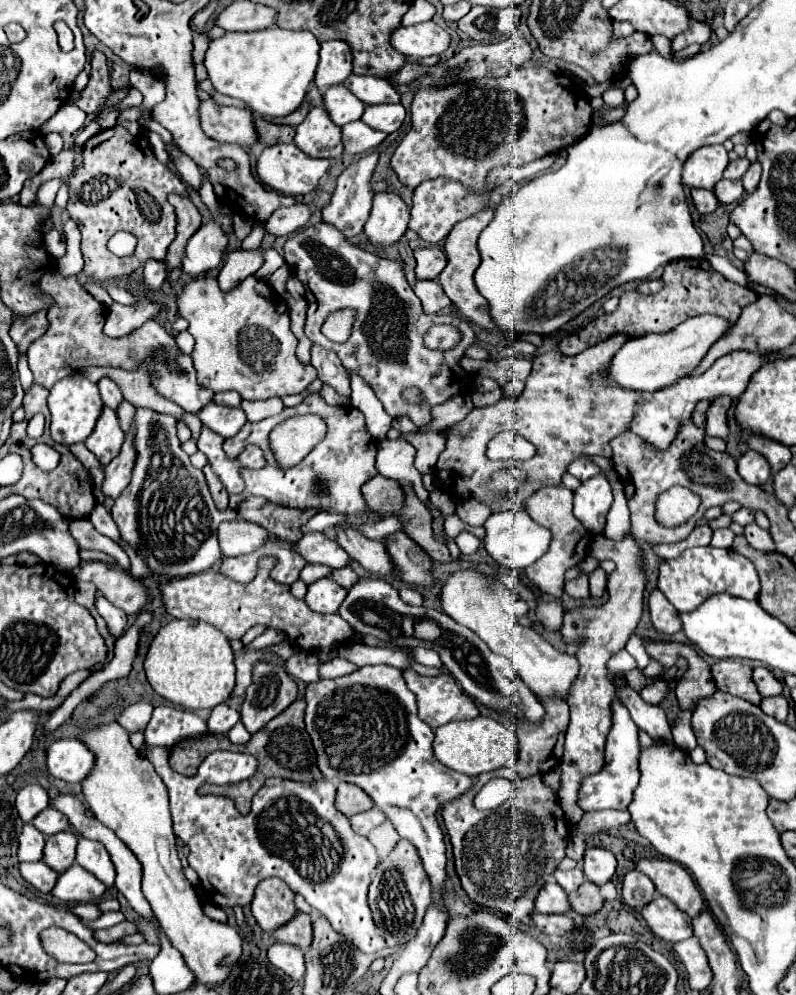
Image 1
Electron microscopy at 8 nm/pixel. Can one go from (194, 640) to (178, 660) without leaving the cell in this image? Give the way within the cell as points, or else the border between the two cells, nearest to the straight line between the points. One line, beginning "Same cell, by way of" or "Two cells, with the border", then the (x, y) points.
Same cell, by way of (191, 653)

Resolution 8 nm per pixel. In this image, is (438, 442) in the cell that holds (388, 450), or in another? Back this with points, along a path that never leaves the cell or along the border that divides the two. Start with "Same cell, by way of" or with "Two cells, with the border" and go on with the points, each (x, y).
Two cells, with the border (400, 438), (404, 438), (416, 450), (416, 454), (414, 457), (414, 467), (416, 467), (416, 469), (422, 475)

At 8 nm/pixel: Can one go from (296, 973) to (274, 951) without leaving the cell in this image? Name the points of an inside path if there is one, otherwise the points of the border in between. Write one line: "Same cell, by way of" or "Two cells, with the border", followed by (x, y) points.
Same cell, by way of (290, 960)

